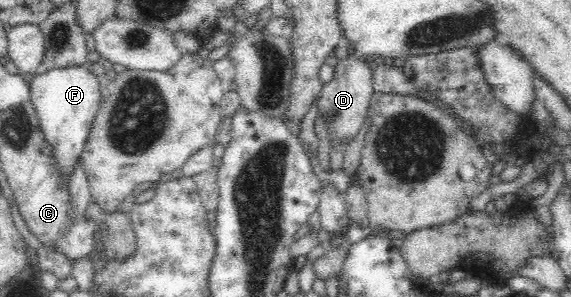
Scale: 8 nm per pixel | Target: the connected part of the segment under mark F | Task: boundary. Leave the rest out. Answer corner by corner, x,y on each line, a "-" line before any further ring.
67,65
49,69
45,73
37,73
29,81
31,102
38,113
40,128
46,143
51,145
51,155
62,175
69,176
73,171
73,165
79,159
79,153
83,151
102,102
103,80
104,78
97,77
85,65

